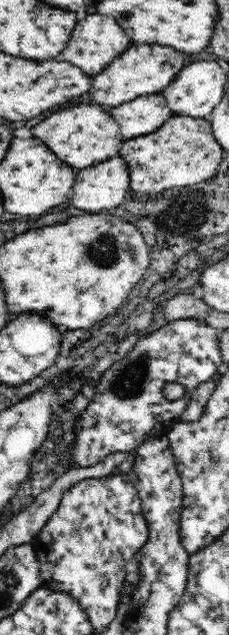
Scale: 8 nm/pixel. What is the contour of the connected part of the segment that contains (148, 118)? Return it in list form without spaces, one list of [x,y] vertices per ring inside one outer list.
[[[142,95],[130,103],[122,103],[112,109],[116,123],[120,125],[124,139],[134,139],[140,135],[154,133],[172,111],[162,95]]]

